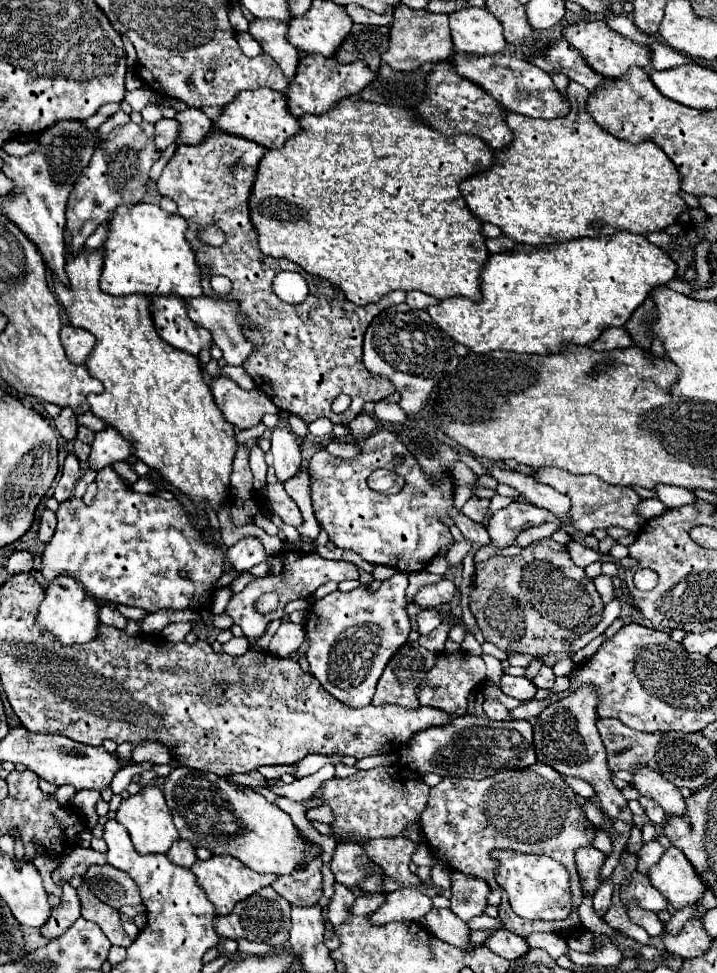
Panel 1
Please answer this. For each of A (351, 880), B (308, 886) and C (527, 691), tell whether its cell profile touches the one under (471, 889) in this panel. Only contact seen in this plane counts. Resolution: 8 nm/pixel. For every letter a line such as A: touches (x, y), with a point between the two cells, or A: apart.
A: apart
B: apart
C: apart

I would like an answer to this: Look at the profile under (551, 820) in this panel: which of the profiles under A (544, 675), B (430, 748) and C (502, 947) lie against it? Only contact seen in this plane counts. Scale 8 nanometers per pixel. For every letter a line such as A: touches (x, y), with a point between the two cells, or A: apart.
A: apart
B: touches (489, 775)
C: touches (513, 932)

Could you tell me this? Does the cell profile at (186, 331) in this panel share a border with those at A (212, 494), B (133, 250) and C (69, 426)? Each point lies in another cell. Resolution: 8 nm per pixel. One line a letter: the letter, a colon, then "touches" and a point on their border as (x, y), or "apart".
A: touches (161, 336)
B: touches (169, 295)
C: apart

